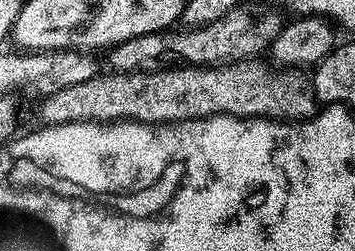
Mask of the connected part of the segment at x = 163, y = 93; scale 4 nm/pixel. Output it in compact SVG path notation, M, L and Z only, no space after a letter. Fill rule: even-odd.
M251 60L249 62L234 62L230 66L192 66L189 64L178 64L173 68L163 68L161 70L133 70L130 74L119 74L117 72L98 72L94 77L84 80L84 84L71 84L69 88L64 88L60 92L52 92L52 96L41 99L37 103L39 123L42 126L59 126L60 124L72 124L73 122L153 122L155 124L165 124L167 122L183 122L193 118L207 118L213 114L231 114L237 118L272 118L279 122L303 122L314 117L320 109L320 103L314 97L314 88L309 77L304 76L294 68L271 68L265 61Z

